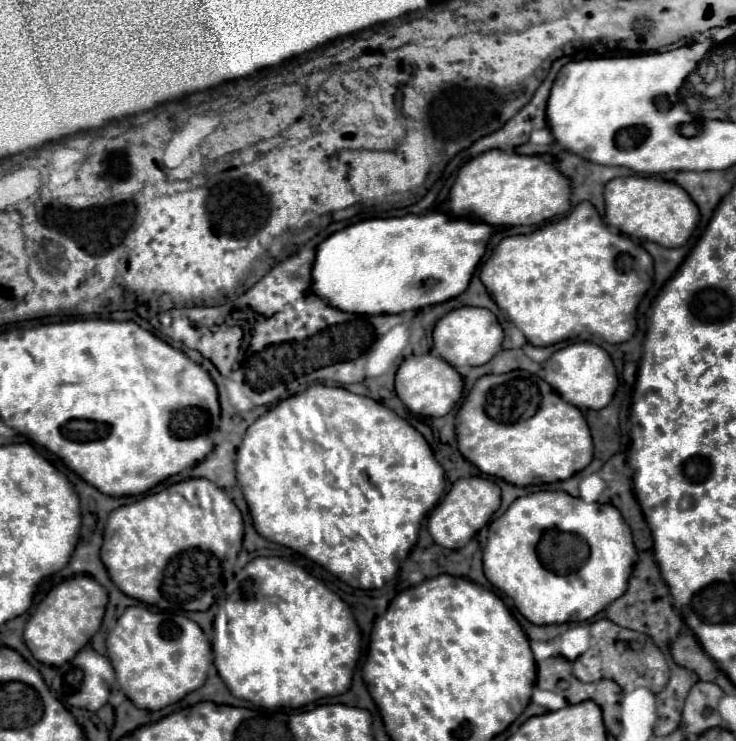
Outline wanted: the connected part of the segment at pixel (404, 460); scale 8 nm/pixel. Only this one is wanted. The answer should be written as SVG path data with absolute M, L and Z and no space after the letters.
M314 384L308 390L304 390L304 392L296 394L296 396L290 396L290 398L280 401L272 410L268 410L264 416L260 416L246 430L246 436L244 436L244 440L242 440L242 444L238 448L236 478L238 478L238 484L240 484L242 492L244 492L244 498L248 502L248 508L252 512L254 526L256 526L256 530L264 538L268 538L272 542L278 542L282 546L288 546L288 548L292 548L292 550L308 556L310 560L318 562L320 566L324 566L328 572L332 572L340 580L348 582L354 588L364 588L364 590L368 590L368 588L382 588L388 580L392 580L396 576L402 558L408 556L408 552L412 550L412 546L418 540L420 525L426 518L428 512L436 506L436 502L444 494L444 486L446 486L442 466L436 462L436 458L434 458L428 442L424 440L424 436L414 426L410 426L404 418L400 418L396 412L392 412L384 404L378 404L378 402L366 398L366 396L356 396L356 394L348 392L346 388L340 388L340 386L324 386L324 384Z

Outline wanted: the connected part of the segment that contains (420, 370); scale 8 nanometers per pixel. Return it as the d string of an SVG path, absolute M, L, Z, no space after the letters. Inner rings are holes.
M432 354L406 358L396 372L396 394L414 412L422 416L446 416L462 398L462 376L442 358Z

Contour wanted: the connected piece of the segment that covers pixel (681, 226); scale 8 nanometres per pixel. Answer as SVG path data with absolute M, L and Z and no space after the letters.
M622 176L606 184L606 220L622 234L650 240L666 248L684 246L696 224L700 222L700 210L690 194L676 182L668 182L654 176Z

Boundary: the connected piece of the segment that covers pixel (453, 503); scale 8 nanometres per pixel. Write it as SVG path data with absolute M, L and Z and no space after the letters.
M480 476L460 478L452 484L448 494L430 512L428 532L432 534L436 544L450 548L450 550L458 550L458 548L466 546L466 542L470 542L472 536L490 522L490 518L498 510L498 506L500 506L500 488L496 482L492 482L488 478L480 478Z

